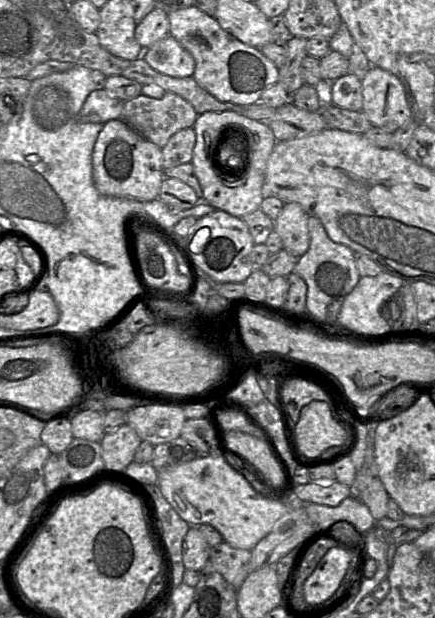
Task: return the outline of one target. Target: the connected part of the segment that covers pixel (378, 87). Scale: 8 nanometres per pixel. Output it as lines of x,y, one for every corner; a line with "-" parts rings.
371,66
361,82
362,111
372,126
392,134
413,121
405,86
394,74

